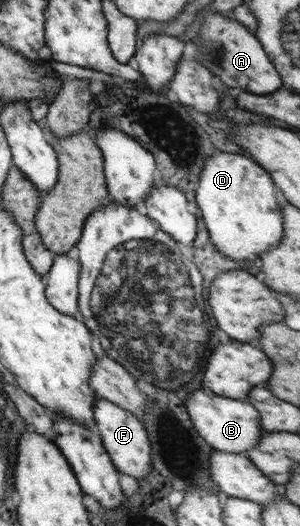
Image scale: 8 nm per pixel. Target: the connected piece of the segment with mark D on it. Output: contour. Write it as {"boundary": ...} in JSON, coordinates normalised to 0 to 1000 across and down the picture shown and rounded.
{"boundary":[[[727,287],[693,298],[670,317],[650,376],[723,477],[777,496],[847,498],[933,462],[943,394],[913,373],[913,356],[903,333],[827,295]]]}

